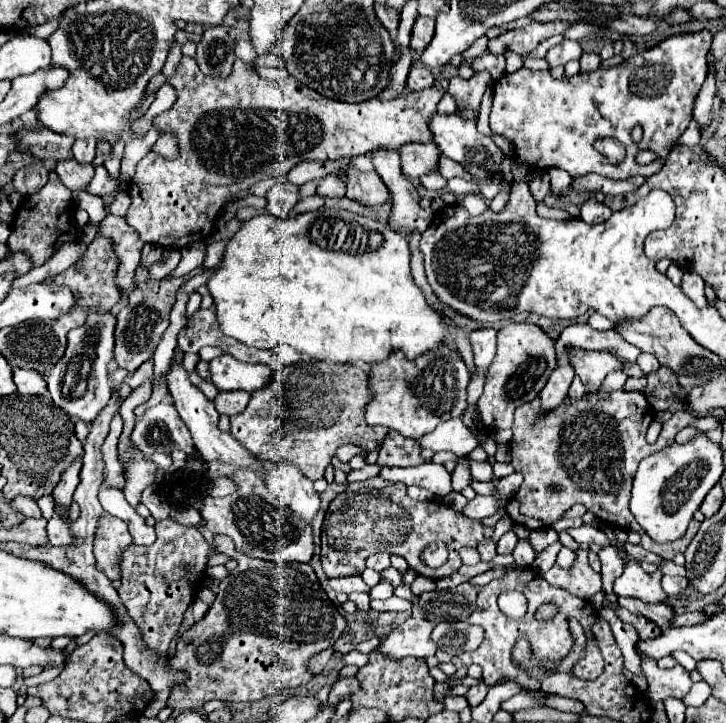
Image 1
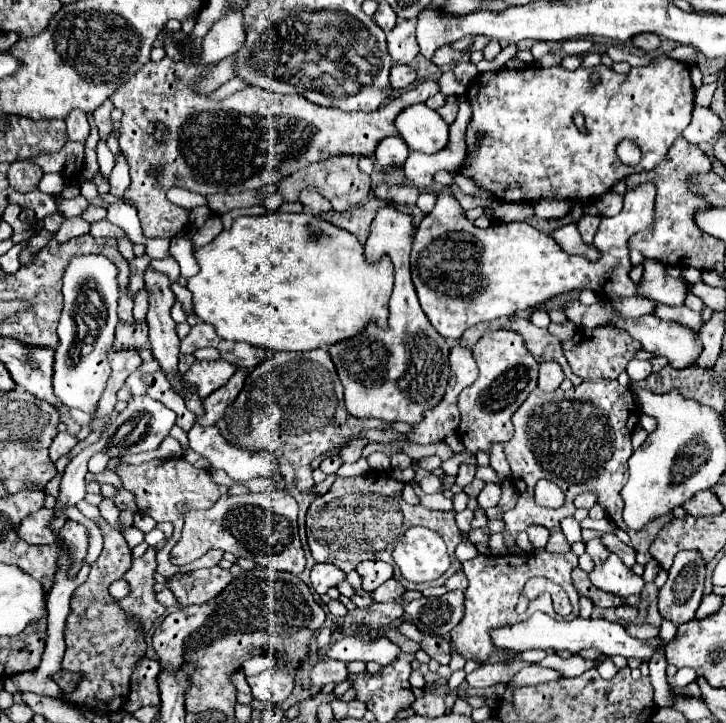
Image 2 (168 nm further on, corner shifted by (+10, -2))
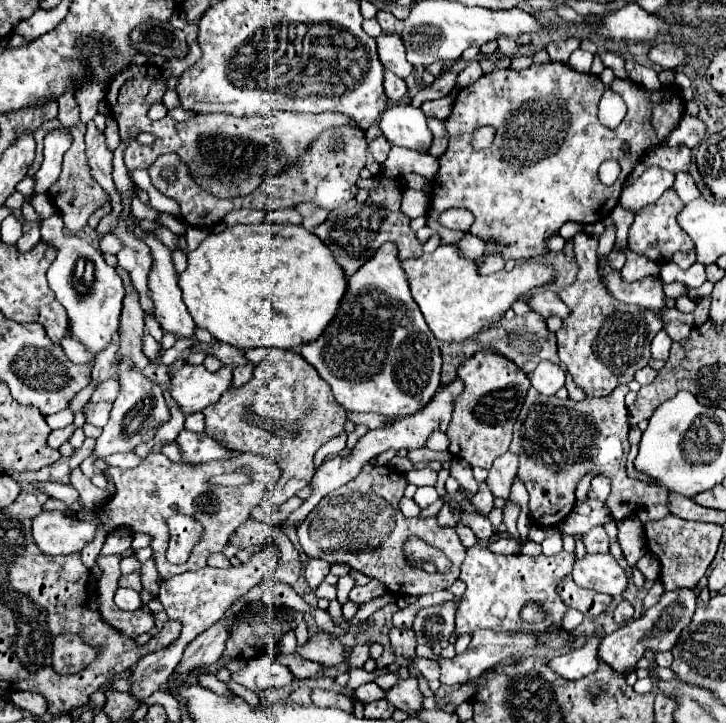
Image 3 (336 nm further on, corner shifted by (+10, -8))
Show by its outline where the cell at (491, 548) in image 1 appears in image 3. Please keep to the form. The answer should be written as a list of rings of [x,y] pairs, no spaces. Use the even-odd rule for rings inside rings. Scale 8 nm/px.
[[[480,484],[480,490],[472,496],[472,506],[474,506],[476,512],[480,512],[482,516],[488,516],[488,512],[492,510],[492,506],[494,506],[494,496],[492,496],[492,492],[488,490],[486,484]]]

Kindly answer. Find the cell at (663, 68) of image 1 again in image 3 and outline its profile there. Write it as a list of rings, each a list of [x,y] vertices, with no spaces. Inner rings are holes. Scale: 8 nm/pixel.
[[[548,62],[548,64],[532,64],[530,68],[522,72],[514,70],[494,70],[480,80],[476,80],[472,86],[466,86],[458,92],[454,108],[450,116],[446,118],[446,128],[450,134],[448,150],[440,156],[440,170],[438,178],[434,180],[434,198],[432,198],[432,210],[428,214],[426,224],[436,230],[442,238],[444,244],[456,244],[464,236],[464,232],[452,232],[450,228],[444,228],[438,222],[438,216],[448,210],[448,208],[466,208],[474,214],[474,224],[470,226],[468,232],[490,240],[496,238],[504,244],[498,252],[502,256],[520,260],[520,258],[536,258],[544,254],[548,248],[544,246],[544,238],[552,236],[560,230],[560,226],[568,220],[580,222],[580,224],[590,224],[604,220],[610,210],[618,204],[620,192],[624,185],[624,180],[628,174],[640,164],[644,152],[650,152],[652,148],[658,148],[664,144],[668,138],[668,132],[680,124],[684,116],[684,106],[686,100],[682,98],[680,90],[674,86],[664,86],[658,92],[646,90],[644,86],[622,78],[614,78],[612,86],[614,92],[618,92],[626,106],[628,114],[622,120],[622,124],[614,130],[604,130],[604,126],[596,118],[596,108],[598,100],[604,92],[604,82],[600,76],[594,74],[580,74],[572,70],[566,64],[560,62]],[[490,124],[496,128],[496,138],[490,148],[486,150],[474,150],[470,146],[470,138],[474,128]],[[626,142],[630,144],[630,150],[638,148],[638,158],[636,154],[624,154]],[[620,158],[624,158],[624,176],[618,176],[618,180],[612,186],[604,186],[598,178],[598,168],[604,160],[616,160],[620,164]]]

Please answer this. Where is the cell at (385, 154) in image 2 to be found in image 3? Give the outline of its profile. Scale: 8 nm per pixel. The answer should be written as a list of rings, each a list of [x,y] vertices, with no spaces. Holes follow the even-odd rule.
[[[384,136],[376,138],[376,140],[370,144],[370,152],[372,152],[374,160],[382,164],[382,162],[388,158],[388,152],[390,152],[390,144],[388,144],[388,140],[384,140]]]

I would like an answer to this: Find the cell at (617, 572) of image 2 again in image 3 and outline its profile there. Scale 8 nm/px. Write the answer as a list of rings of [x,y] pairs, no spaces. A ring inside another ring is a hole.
[[[586,554],[584,558],[576,558],[572,578],[582,588],[610,596],[620,596],[628,586],[628,576],[612,554]]]

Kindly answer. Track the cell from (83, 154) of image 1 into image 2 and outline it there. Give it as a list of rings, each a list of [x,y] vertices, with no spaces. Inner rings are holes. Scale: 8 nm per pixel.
[[[72,110],[68,116],[66,116],[66,128],[68,128],[68,138],[76,140],[76,142],[84,142],[88,138],[88,132],[90,132],[90,126],[88,126],[88,120],[86,120],[86,114],[82,110]]]

